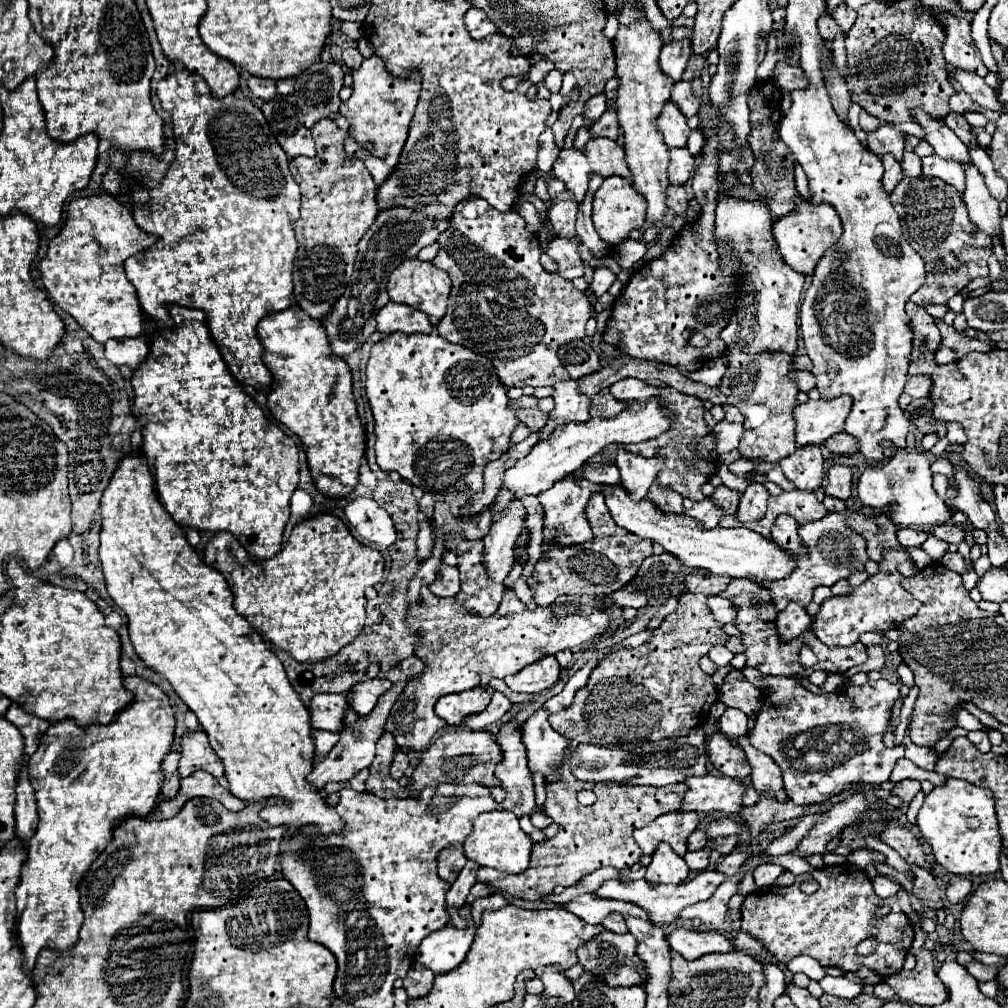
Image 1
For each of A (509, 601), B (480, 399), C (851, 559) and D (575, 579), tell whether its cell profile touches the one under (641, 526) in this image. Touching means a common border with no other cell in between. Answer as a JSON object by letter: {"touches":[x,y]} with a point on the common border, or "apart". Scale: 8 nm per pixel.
{"A":"apart","B":"apart","C":{"touches":[781,576]},"D":{"touches":[620,525]}}

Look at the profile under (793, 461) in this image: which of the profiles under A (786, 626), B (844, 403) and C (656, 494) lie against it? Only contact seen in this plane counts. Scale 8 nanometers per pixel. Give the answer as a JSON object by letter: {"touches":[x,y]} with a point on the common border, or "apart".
{"A":"apart","B":{"touches":[809,444]},"C":"apart"}

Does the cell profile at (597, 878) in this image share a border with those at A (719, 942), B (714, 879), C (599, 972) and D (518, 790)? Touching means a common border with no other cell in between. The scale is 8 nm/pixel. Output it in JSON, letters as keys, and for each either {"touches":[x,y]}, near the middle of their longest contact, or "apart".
{"A":"apart","B":{"touches":[604,881]},"C":"apart","D":"apart"}

